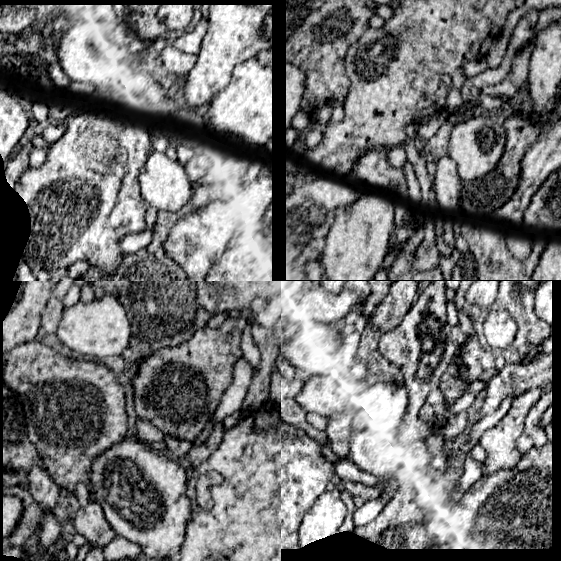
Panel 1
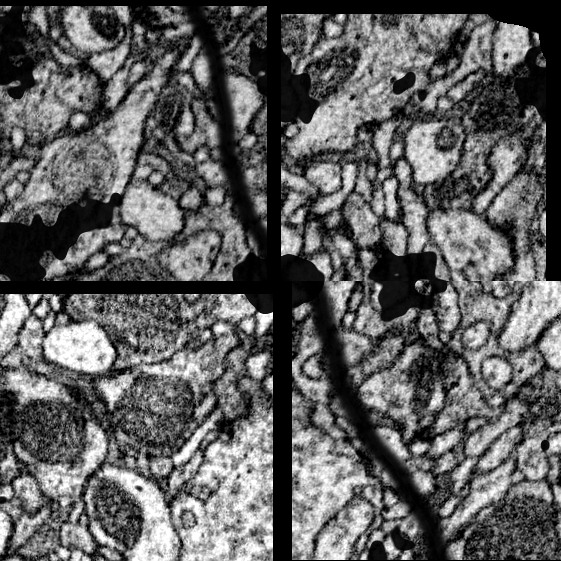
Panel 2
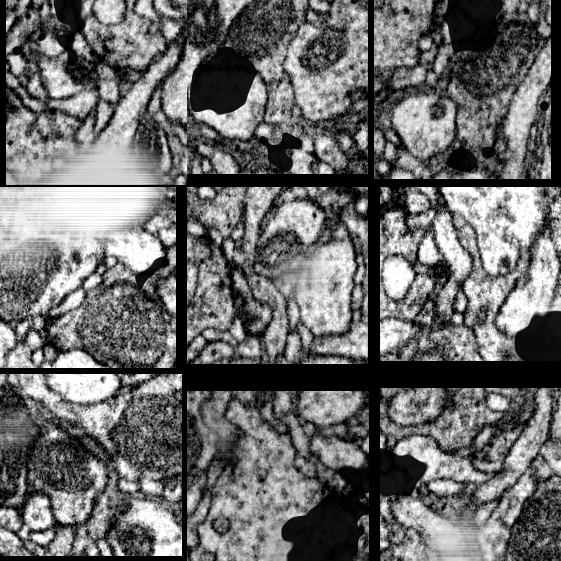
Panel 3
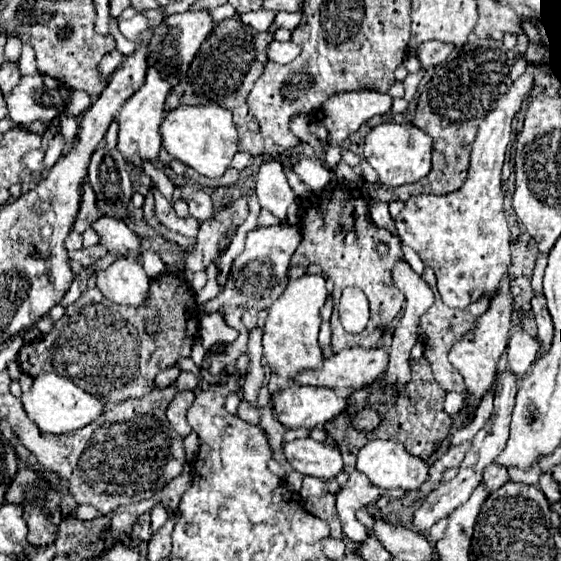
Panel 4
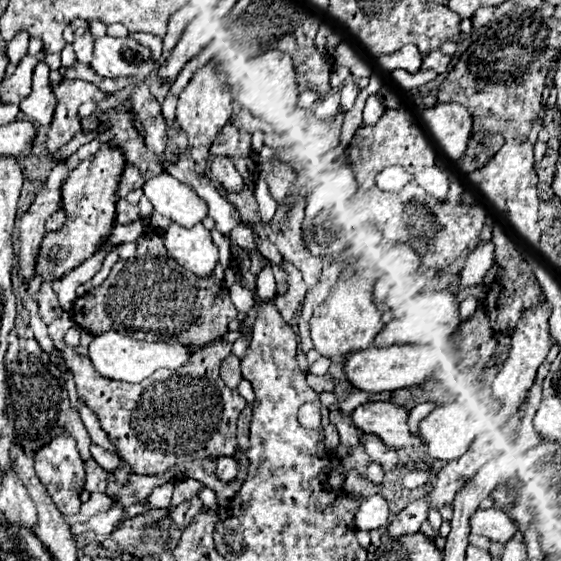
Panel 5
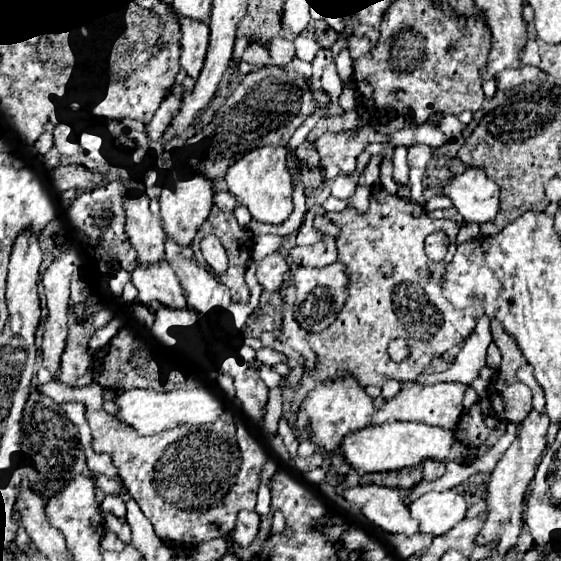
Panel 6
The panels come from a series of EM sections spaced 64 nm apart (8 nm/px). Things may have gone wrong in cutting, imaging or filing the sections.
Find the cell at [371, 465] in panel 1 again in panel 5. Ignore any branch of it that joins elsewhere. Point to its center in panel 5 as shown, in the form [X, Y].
[500, 528]

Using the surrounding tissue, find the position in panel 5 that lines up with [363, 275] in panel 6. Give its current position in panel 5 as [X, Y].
[368, 182]

